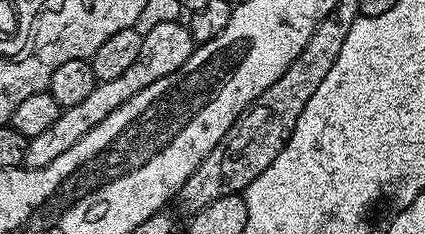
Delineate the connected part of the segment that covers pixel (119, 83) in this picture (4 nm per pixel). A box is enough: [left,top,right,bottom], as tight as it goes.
[24,20,195,168]

